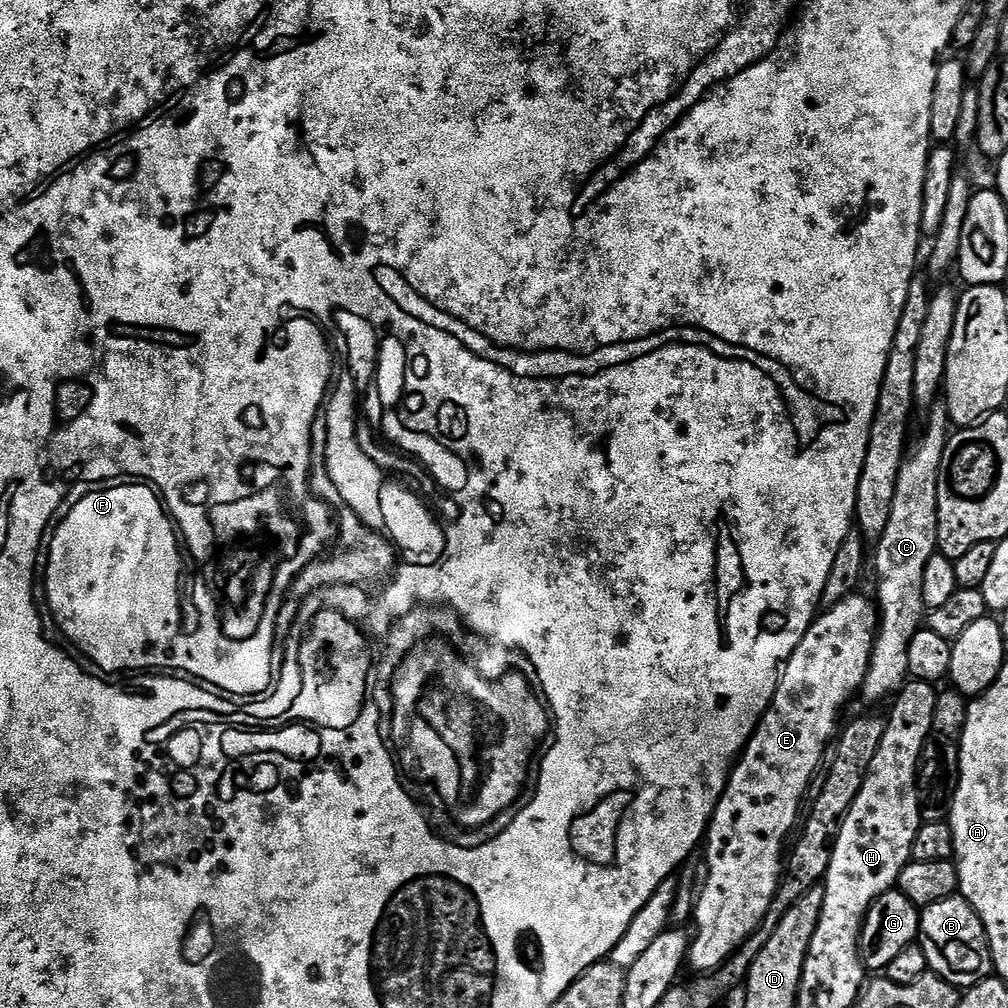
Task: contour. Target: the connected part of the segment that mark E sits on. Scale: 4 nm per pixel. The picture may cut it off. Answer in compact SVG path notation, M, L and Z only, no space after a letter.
M860 595L847 596L842 602L825 607L813 619L802 642L798 642L794 654L784 665L774 698L764 711L760 725L740 753L732 775L728 777L728 784L714 810L706 833L706 843L703 845L704 885L701 886L700 897L696 900L696 936L694 932L687 958L687 963L693 964L697 973L707 974L729 960L760 929L761 922L770 910L776 887L780 885L782 857L785 855L786 845L805 807L804 795L807 794L816 771L818 776L825 763L826 753L841 723L840 711L843 710L844 703L851 698L852 692L853 696L859 693L866 678L866 670L870 666L870 654L880 626L880 613L871 595Z

